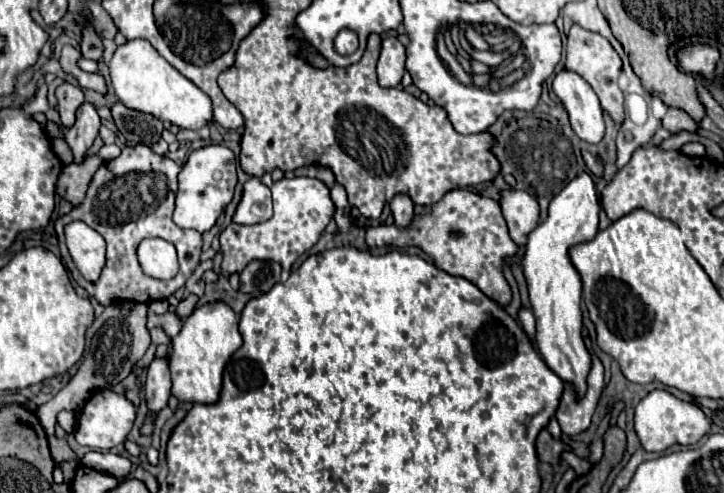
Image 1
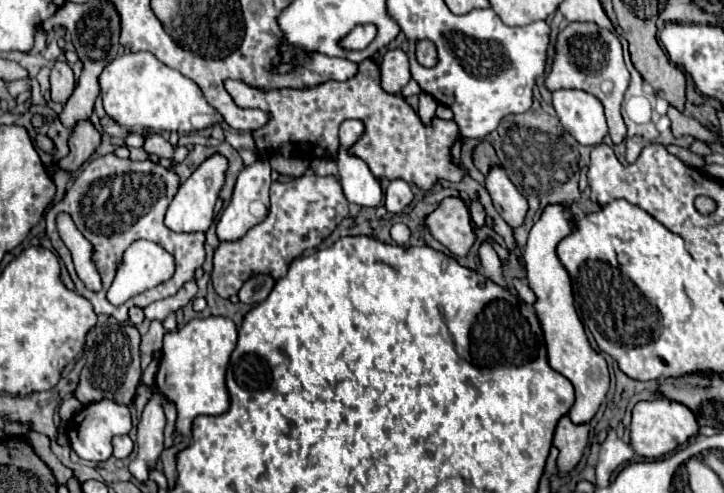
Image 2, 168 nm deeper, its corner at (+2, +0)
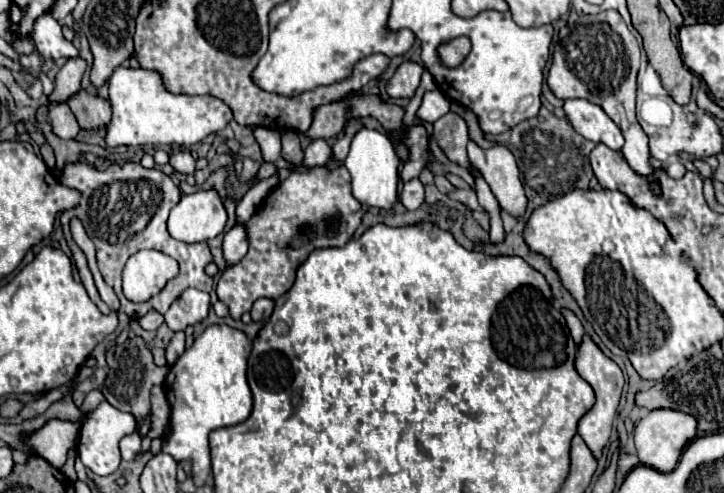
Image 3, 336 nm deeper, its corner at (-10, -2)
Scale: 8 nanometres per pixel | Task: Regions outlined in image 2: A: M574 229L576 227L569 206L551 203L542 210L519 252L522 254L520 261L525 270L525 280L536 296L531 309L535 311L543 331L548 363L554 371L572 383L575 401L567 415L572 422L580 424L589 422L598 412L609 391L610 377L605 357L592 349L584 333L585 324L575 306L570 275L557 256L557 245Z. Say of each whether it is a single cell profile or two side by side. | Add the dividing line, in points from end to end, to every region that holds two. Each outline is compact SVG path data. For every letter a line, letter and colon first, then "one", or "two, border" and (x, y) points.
A: one

